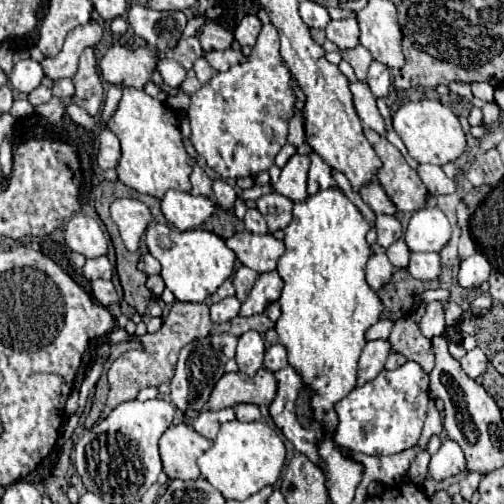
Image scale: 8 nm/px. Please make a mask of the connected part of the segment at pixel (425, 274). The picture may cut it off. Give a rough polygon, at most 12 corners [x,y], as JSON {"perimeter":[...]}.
{"perimeter":[[437,252],[411,254],[407,268],[417,280],[437,280]]}

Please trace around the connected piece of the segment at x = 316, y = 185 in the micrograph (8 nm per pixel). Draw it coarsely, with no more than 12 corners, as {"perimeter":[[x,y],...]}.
{"perimeter":[[315,152],[309,154],[307,192],[337,188],[331,166]]}

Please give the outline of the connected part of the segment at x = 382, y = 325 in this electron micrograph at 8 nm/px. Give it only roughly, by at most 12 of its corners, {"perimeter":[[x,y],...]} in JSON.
{"perimeter":[[379,320],[367,330],[367,340],[389,338],[393,322]]}

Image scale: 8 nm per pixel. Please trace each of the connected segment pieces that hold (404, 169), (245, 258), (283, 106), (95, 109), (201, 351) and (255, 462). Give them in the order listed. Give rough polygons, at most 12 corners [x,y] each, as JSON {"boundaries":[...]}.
{"boundaries":[[[375,130],[363,134],[383,162],[377,180],[397,210],[423,208],[417,170]],[[235,232],[225,240],[241,264],[263,274],[285,252],[273,234]],[[277,28],[191,96],[221,178],[269,170],[295,112]],[[95,48],[83,50],[73,102],[97,116],[105,100]],[[215,334],[179,352],[171,402],[207,410],[237,338]],[[225,422],[199,458],[227,500],[279,480],[285,444],[265,422]]]}

